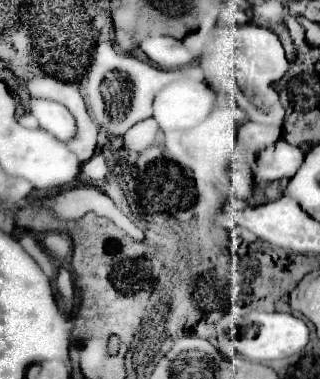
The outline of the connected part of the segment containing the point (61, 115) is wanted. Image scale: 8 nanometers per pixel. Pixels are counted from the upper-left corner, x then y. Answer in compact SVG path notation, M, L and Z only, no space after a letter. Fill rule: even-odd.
M31 97L29 105L31 105L29 111L37 117L39 125L51 135L55 135L59 141L67 141L75 135L75 119L65 109L65 105L37 97Z

